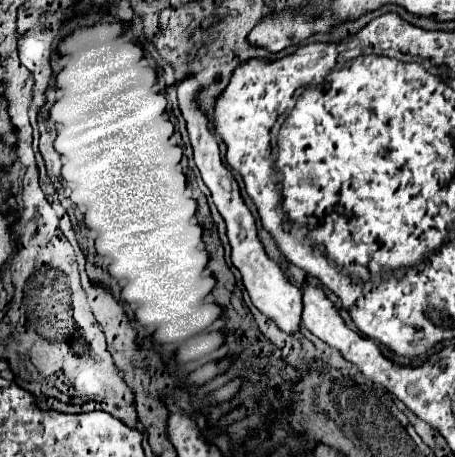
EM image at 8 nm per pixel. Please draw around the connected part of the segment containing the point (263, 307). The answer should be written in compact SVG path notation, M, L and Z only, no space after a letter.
M189 75L183 77L181 85L177 87L179 109L181 109L183 119L187 123L195 163L201 171L201 177L203 177L205 185L211 191L213 203L217 205L221 217L225 219L227 237L229 237L229 243L231 243L231 261L239 269L239 273L243 277L243 285L245 285L253 305L263 315L273 319L285 333L295 333L295 331L299 331L299 323L301 323L301 291L295 285L289 283L289 279L285 277L281 267L273 259L269 259L269 255L265 253L265 245L261 243L259 233L257 233L255 217L251 215L249 207L245 205L233 173L225 167L225 163L221 159L221 153L219 153L219 143L213 137L213 133L209 131L209 115L201 109L199 101L197 101L197 95L201 93L201 89L203 89L201 83L191 79Z

